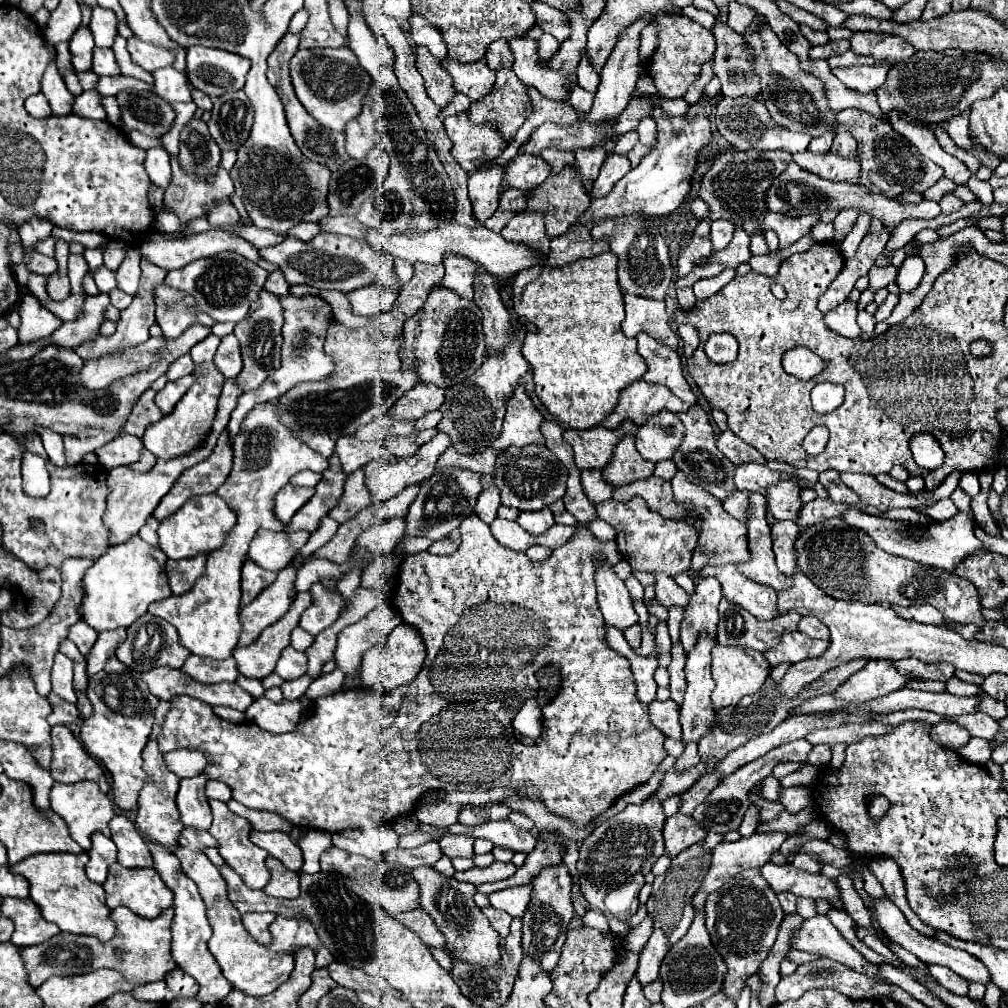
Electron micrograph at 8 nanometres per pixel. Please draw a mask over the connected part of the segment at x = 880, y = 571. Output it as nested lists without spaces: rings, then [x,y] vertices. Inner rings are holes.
[[[829,518],[803,528],[795,542],[795,554],[799,570],[817,588],[837,600],[857,600],[863,604],[887,602],[891,606],[931,604],[943,612],[945,622],[973,622],[977,626],[985,624],[985,616],[981,614],[981,598],[969,580],[947,570],[937,570],[901,556],[891,556],[881,550],[863,530],[851,528],[839,518]]]

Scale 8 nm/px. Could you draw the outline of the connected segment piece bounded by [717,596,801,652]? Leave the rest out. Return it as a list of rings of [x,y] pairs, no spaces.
[[[723,596],[719,604],[717,642],[723,646],[741,646],[765,652],[771,650],[785,632],[797,630],[799,620],[801,614],[797,612],[787,612],[773,620],[757,620]]]

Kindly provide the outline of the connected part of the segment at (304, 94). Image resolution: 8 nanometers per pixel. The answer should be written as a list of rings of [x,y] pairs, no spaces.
[[[313,48],[313,50],[297,50],[293,60],[289,62],[291,82],[299,102],[305,110],[325,128],[343,132],[345,124],[359,116],[361,98],[371,86],[369,74],[361,70],[357,56],[349,48]]]

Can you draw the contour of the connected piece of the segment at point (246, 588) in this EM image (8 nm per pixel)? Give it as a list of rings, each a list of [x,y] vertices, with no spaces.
[[[249,558],[243,562],[241,568],[243,568],[241,570],[241,592],[243,592],[241,604],[249,604],[265,586],[269,586],[275,580],[277,572],[263,570],[257,564],[253,564]]]

